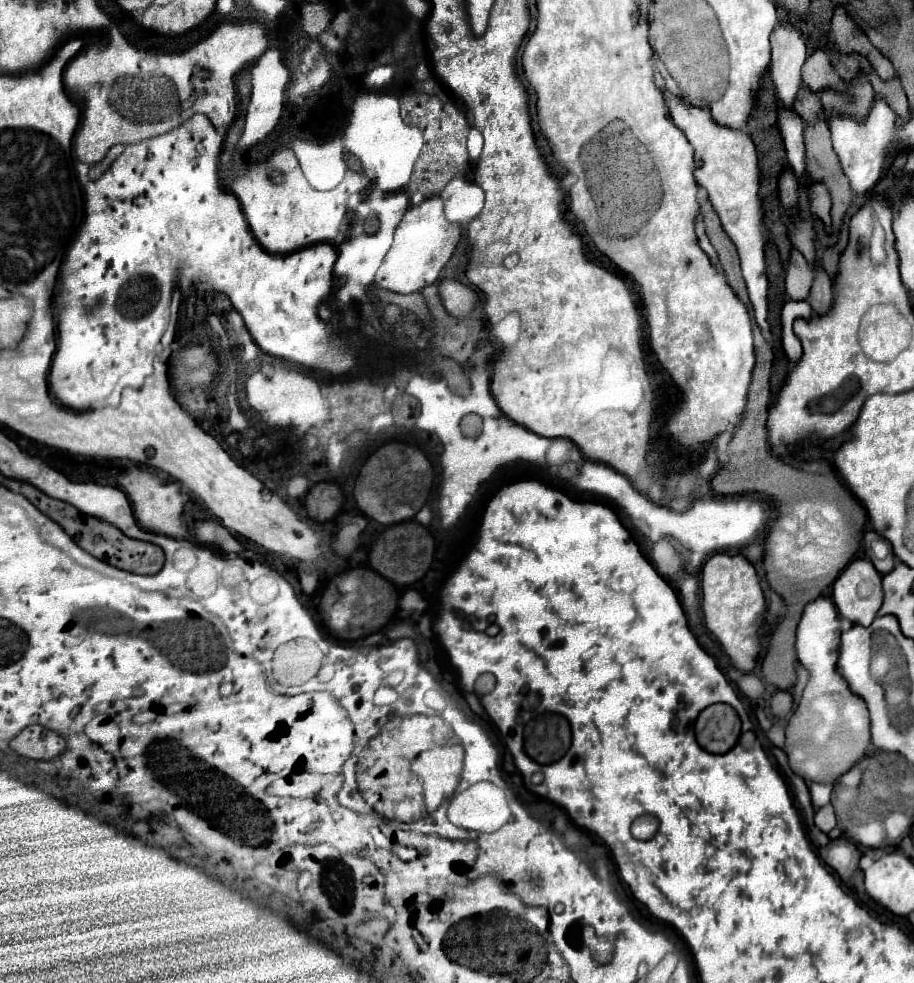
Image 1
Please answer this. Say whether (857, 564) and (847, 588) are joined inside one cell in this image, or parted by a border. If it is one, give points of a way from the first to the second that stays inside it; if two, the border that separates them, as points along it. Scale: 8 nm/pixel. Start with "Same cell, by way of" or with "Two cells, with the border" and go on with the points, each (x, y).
Same cell, by way of (846, 583)

